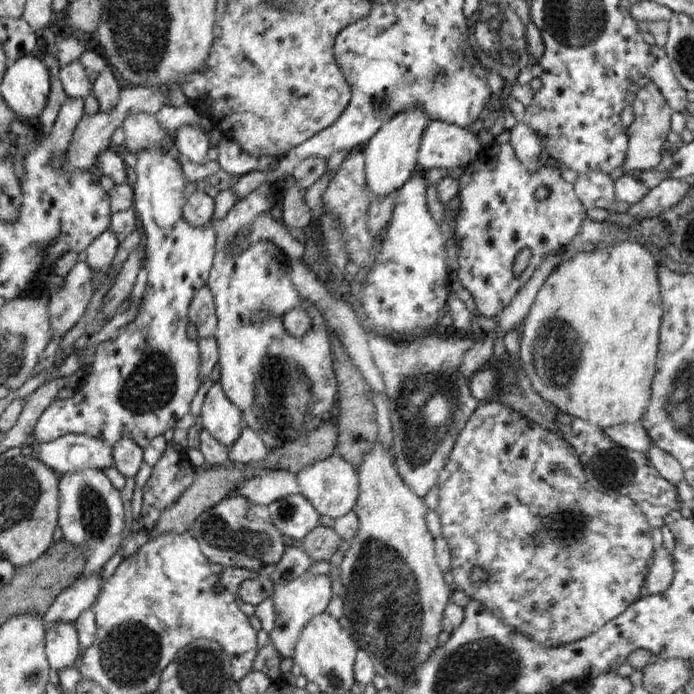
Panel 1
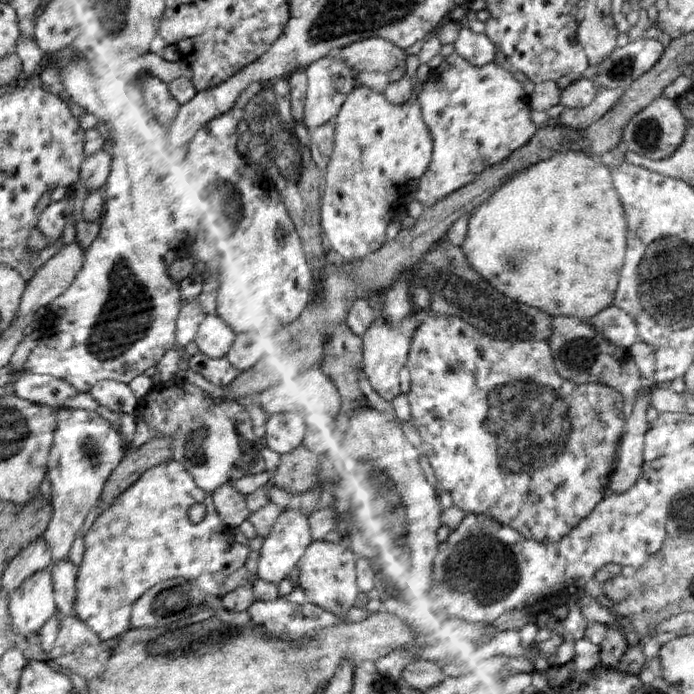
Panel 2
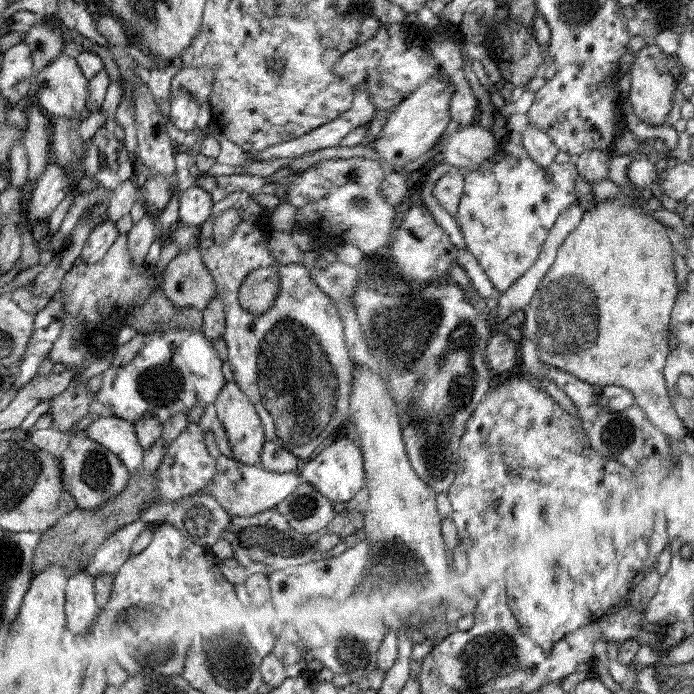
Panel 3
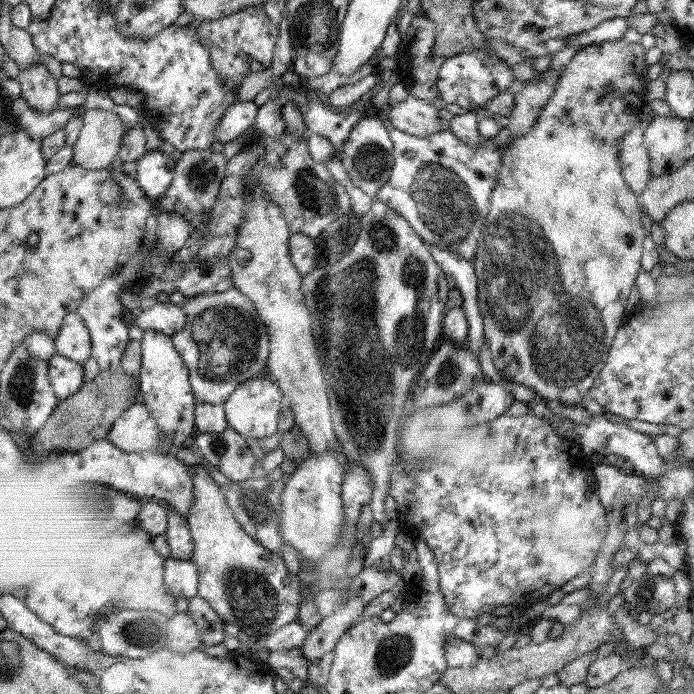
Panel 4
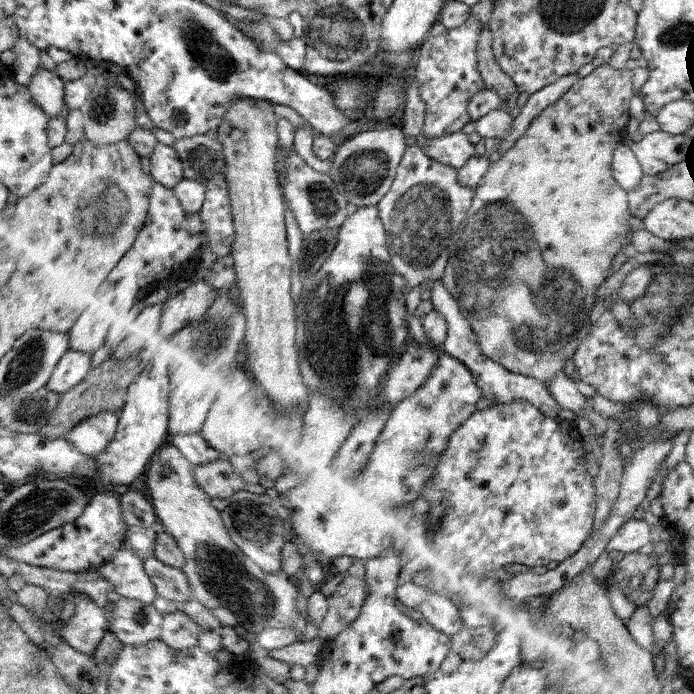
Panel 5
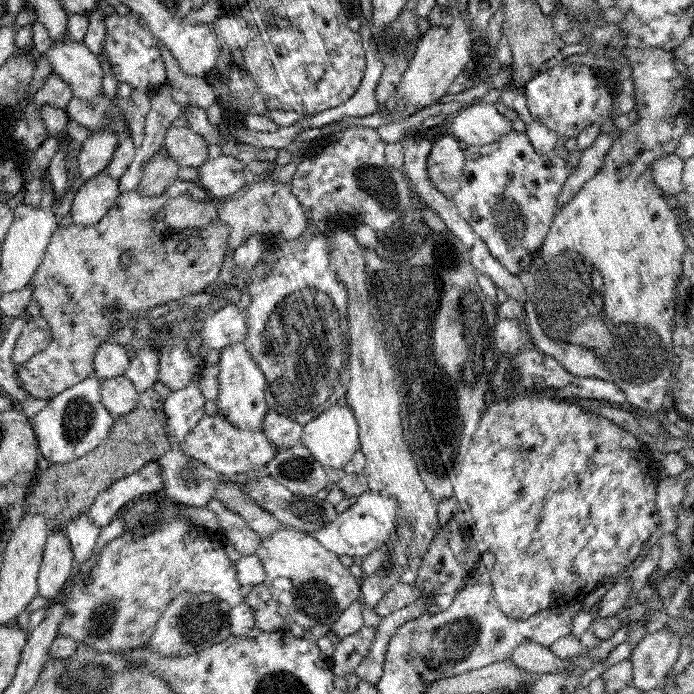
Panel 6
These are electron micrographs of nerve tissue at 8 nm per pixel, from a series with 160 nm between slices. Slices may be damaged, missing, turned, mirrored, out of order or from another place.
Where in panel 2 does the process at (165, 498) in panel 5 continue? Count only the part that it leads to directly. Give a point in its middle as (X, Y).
(328, 576)

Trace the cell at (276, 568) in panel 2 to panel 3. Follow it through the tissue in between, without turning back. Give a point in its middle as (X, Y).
(337, 576)

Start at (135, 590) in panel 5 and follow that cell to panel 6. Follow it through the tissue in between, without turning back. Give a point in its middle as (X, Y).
(133, 584)

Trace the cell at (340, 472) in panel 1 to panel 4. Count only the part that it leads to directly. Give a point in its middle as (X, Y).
(255, 412)

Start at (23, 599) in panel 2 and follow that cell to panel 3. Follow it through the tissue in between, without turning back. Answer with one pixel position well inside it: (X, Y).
(81, 612)

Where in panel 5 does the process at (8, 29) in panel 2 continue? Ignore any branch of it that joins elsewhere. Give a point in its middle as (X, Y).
(48, 90)

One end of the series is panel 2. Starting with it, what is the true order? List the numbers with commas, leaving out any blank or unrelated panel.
2, 1, 3, 6, 4, 5

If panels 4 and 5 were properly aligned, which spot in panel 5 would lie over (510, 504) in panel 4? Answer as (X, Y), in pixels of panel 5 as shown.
(512, 478)

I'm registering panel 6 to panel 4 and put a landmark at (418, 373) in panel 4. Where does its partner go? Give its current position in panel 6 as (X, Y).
(479, 380)

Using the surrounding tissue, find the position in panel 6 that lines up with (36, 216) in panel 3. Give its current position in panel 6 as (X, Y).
(34, 162)

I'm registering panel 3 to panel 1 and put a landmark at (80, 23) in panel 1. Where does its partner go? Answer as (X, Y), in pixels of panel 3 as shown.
(107, 16)

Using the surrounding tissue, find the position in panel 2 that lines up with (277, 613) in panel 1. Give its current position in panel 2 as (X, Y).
(260, 530)

